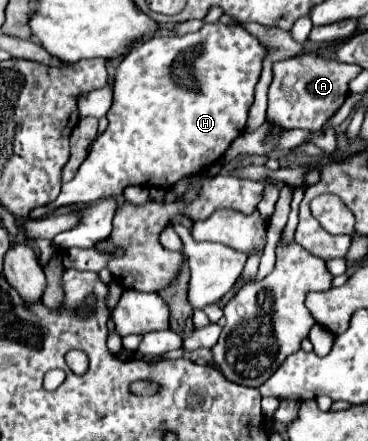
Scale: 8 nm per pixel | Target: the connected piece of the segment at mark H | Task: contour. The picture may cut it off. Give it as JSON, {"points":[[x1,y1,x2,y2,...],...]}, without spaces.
{"points":[[203,24,201,30,185,36,155,36,141,46,135,46,129,56,117,66,113,82,113,106,107,112,109,126,93,142,87,160,77,170,75,178,63,184,55,202,31,212,31,218,41,218,61,206,93,204,97,200,117,196,125,186,153,186,167,190,185,176,195,176,217,162,229,144,243,134,247,112,253,104,255,84,261,74,265,48,239,24]]}

